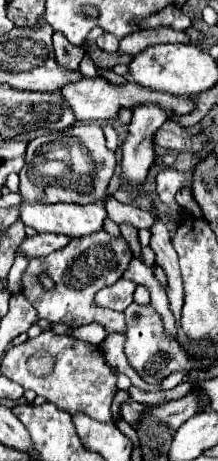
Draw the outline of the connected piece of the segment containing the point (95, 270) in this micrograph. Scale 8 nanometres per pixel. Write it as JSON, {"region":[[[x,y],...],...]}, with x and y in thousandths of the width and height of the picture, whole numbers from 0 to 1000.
{"region":[[[477,499],[394,516],[349,516],[284,542],[257,542],[248,551],[174,568],[174,577],[211,581],[211,590],[229,590],[229,599],[257,607],[257,629],[220,638],[119,638],[119,646],[138,646],[183,690],[211,690],[229,703],[294,698],[330,711],[358,711],[413,698],[450,698],[486,711],[486,720],[569,720],[578,716],[569,681],[440,664],[431,638],[523,616],[578,586],[596,560],[606,560],[606,547],[587,529],[560,516],[550,521],[514,516]]]}

